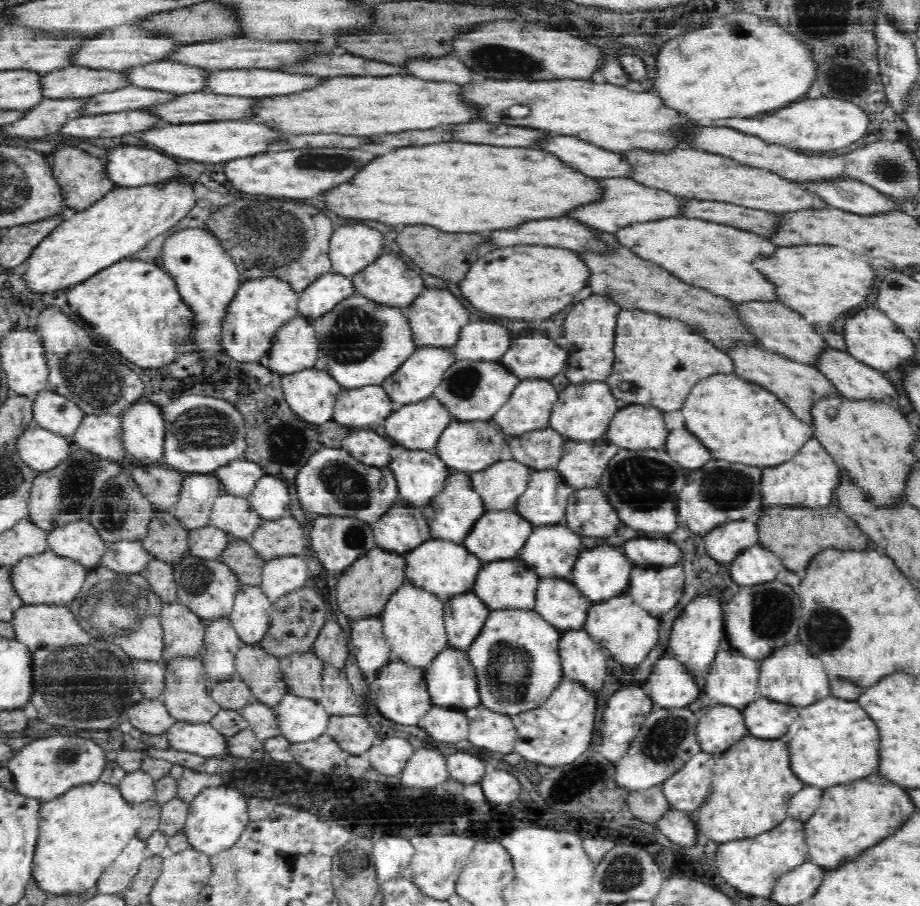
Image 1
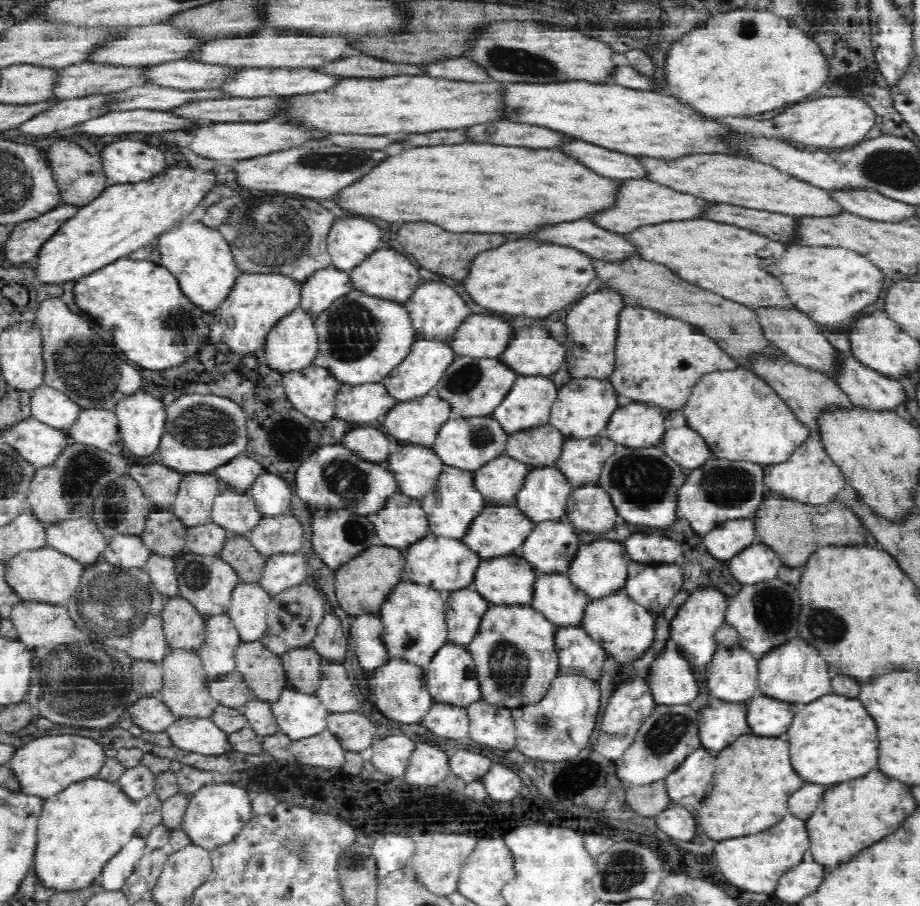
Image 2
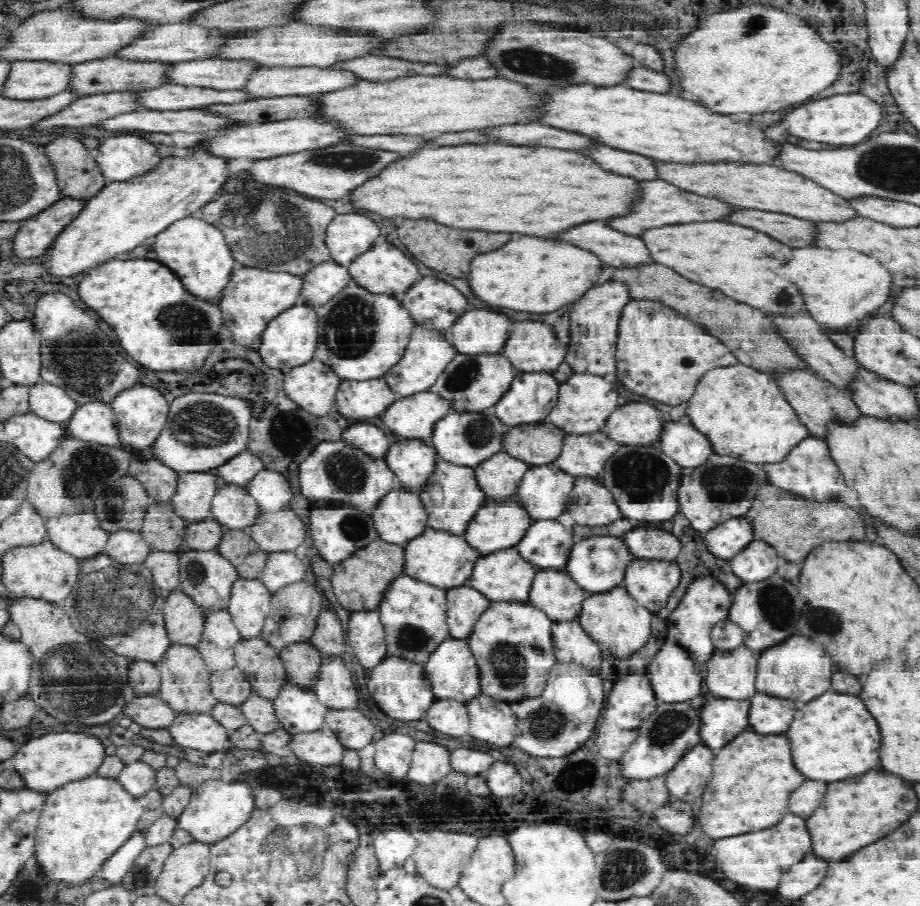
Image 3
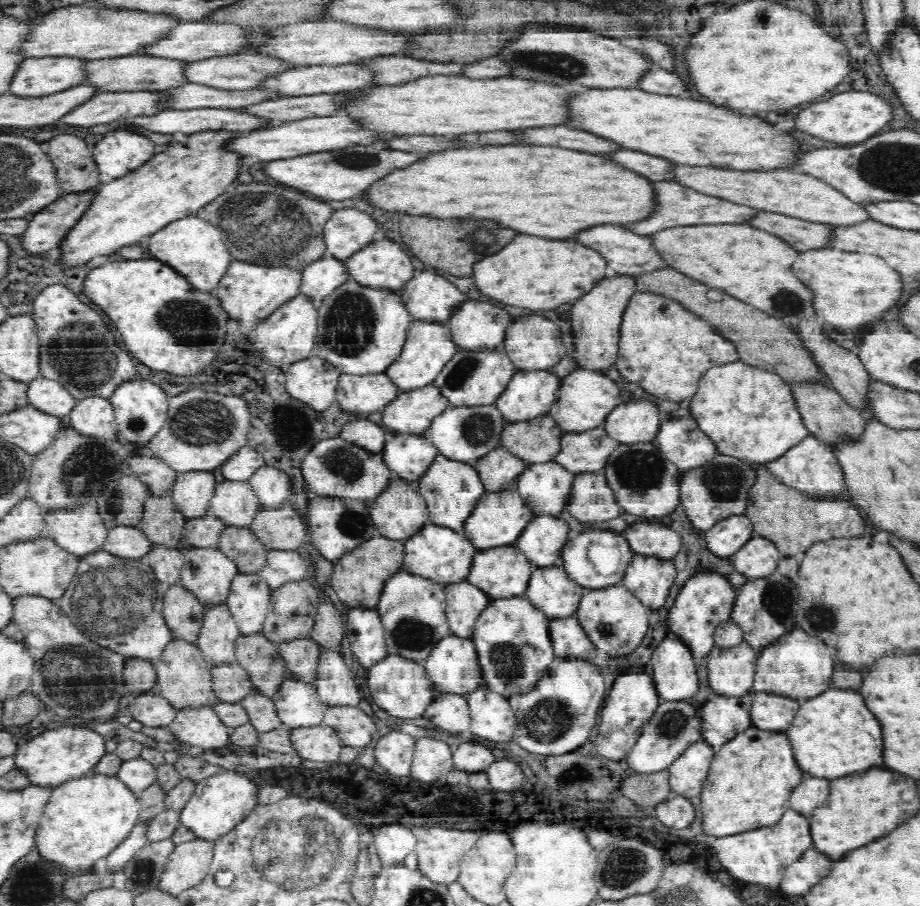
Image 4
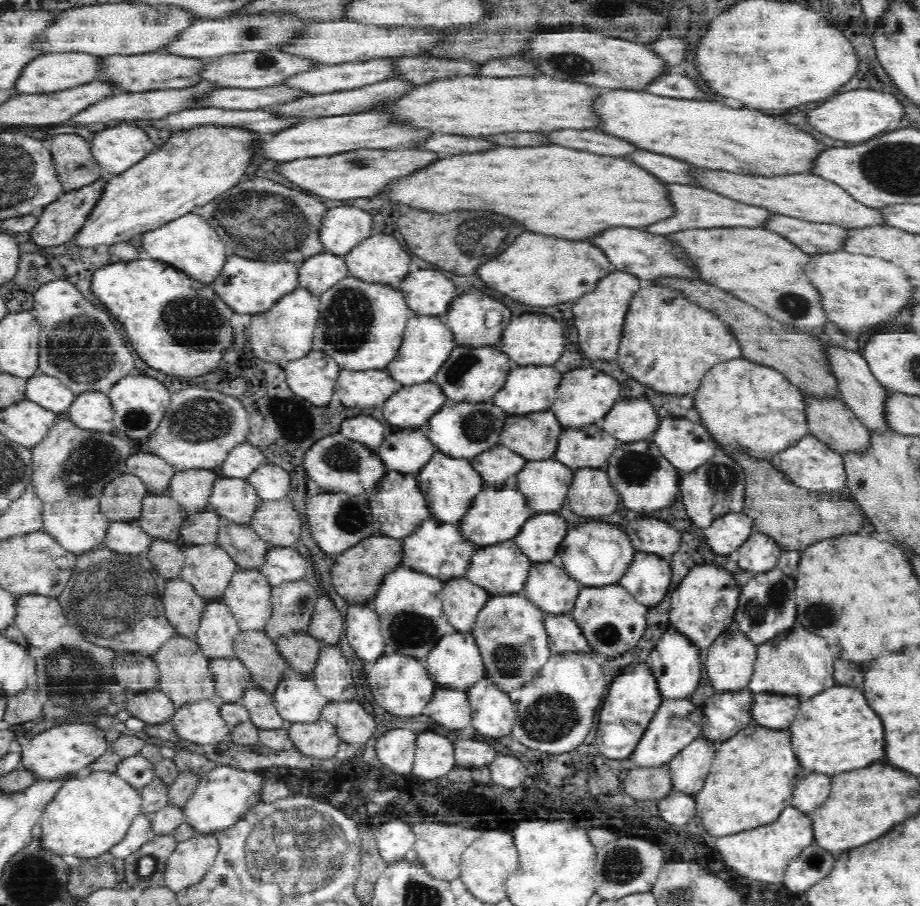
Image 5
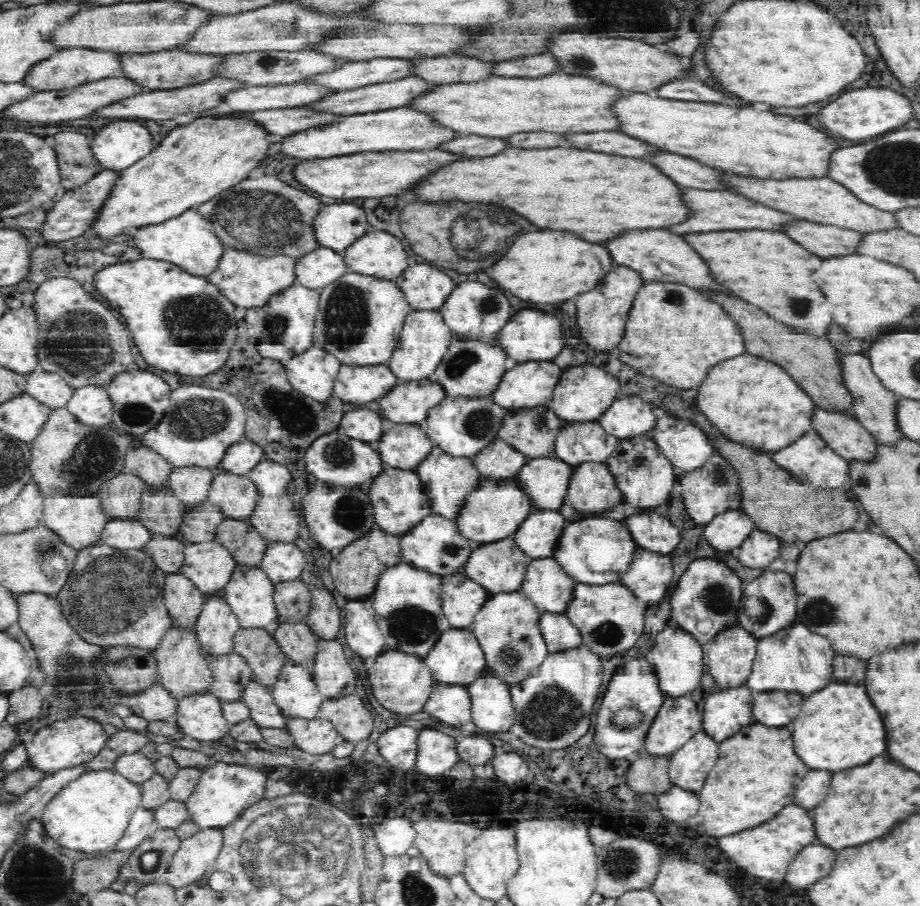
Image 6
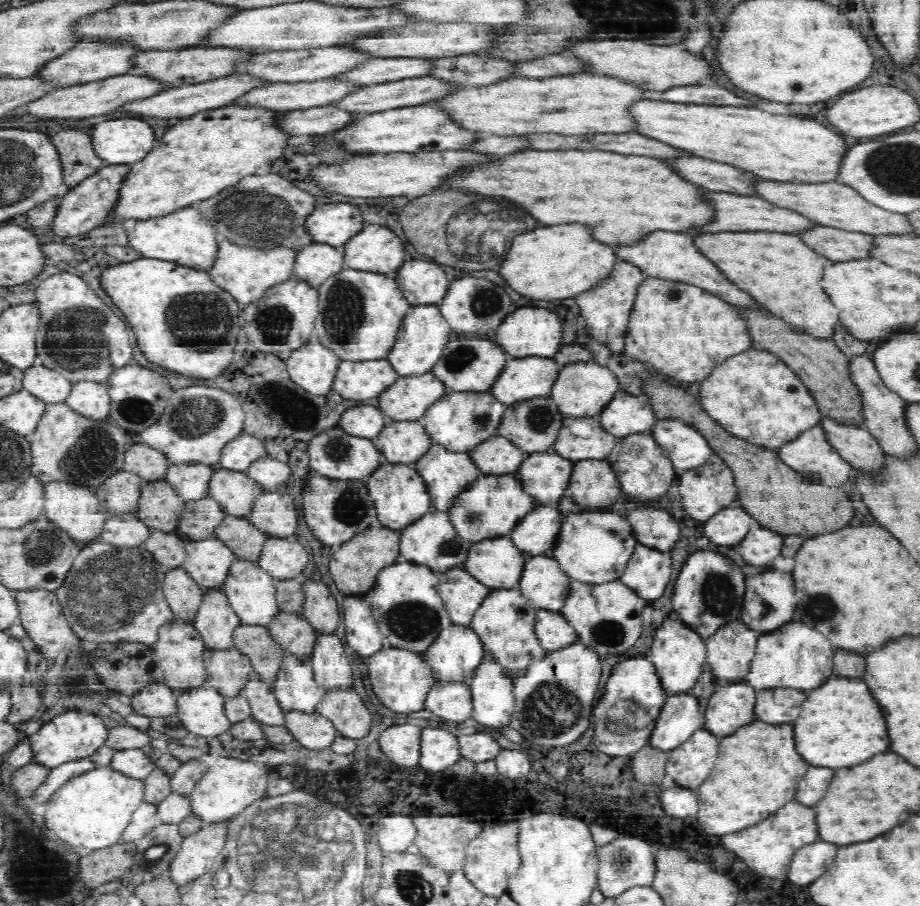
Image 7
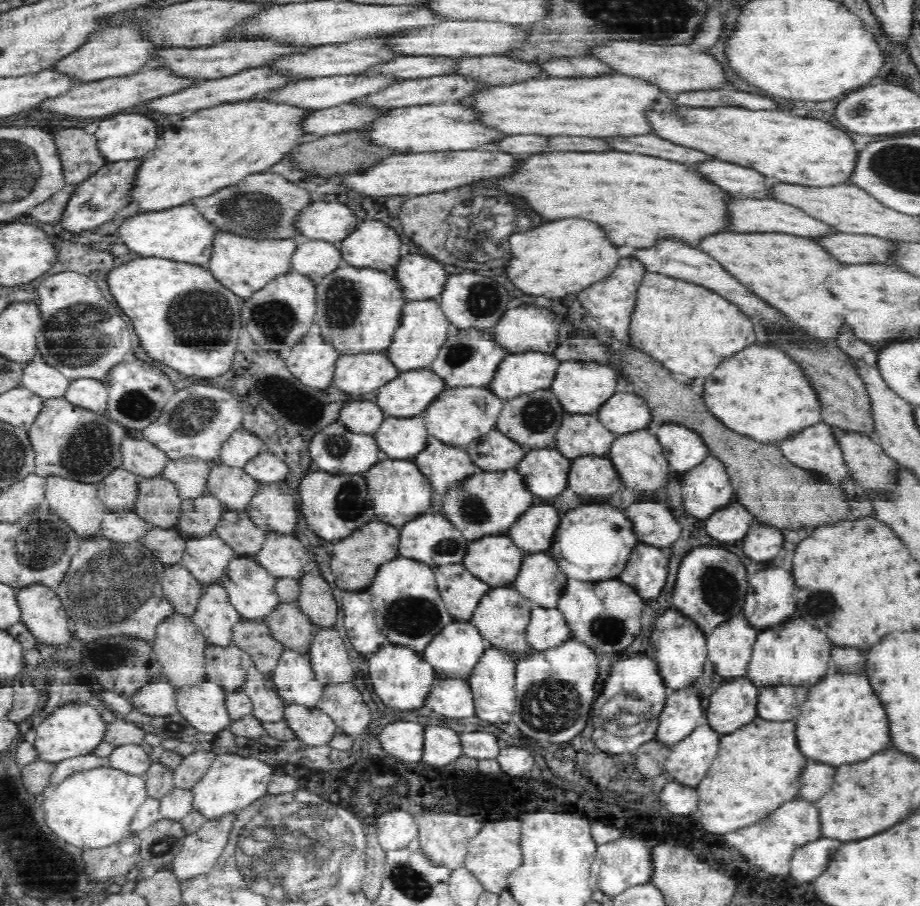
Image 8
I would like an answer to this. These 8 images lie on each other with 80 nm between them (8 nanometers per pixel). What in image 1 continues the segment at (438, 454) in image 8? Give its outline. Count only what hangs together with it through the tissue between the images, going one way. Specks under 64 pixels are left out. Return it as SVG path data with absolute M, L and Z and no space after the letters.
M451 470L444 480L444 486L436 496L428 498L422 507L424 516L428 519L431 538L450 540L462 543L472 530L473 523L485 512L485 504L481 494L473 489L470 473Z

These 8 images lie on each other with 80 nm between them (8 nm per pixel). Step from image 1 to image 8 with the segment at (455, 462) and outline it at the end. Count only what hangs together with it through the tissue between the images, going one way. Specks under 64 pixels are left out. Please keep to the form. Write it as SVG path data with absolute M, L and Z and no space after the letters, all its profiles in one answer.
M486 385L446 386L445 390L427 405L422 415L430 435L454 446L464 446L496 427L503 401Z

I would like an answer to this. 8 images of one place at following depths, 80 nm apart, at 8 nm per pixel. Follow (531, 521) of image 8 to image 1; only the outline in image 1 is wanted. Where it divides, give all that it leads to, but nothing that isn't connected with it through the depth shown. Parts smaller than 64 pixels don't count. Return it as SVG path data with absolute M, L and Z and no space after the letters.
M535 526L518 556L539 577L559 575L571 579L573 563L580 554L580 535L569 526Z

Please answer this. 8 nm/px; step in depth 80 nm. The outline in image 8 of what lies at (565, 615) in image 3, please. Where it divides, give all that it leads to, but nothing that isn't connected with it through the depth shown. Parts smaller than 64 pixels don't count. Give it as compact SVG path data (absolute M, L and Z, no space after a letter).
M536 552L526 554L523 558L513 585L521 596L530 601L531 608L536 606L556 608L556 602L565 590L566 582L567 576L564 576L554 557L551 554L544 554L544 552Z

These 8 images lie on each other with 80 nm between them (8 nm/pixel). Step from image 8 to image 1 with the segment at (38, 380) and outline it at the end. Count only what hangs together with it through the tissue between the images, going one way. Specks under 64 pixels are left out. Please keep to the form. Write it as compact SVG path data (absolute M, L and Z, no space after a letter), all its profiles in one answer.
M48 388L40 390L40 393L34 396L33 420L40 426L48 427L48 430L54 430L71 438L85 412L75 402L72 402L72 399L48 390Z

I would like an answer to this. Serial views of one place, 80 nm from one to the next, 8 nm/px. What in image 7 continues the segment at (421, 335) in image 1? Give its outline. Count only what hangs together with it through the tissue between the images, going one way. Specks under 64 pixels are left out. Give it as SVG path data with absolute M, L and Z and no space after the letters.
M407 257L393 276L410 305L439 304L448 290L446 272L439 263L428 258L420 260Z

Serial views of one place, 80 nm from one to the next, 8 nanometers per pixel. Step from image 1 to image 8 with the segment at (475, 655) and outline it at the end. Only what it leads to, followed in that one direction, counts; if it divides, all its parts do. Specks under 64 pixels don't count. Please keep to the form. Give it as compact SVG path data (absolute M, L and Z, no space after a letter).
M514 585L494 586L482 596L470 621L479 628L484 638L487 638L492 645L518 652L519 660L523 654L534 651L530 650L526 644L526 637L524 637L530 610L530 601L521 596Z

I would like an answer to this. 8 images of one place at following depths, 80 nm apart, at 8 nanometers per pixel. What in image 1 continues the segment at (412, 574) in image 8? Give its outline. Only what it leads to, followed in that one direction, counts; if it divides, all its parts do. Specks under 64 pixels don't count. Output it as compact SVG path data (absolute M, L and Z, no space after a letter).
M405 582L398 586L385 603L380 615L383 633L390 649L392 659L400 659L412 666L425 668L432 659L448 646L448 633L445 625L446 601L438 593L423 586Z

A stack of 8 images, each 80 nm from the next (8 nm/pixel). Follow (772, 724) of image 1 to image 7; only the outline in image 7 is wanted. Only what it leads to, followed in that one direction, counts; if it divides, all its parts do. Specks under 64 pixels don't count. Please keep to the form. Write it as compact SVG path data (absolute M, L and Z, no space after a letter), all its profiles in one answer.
M780 686L760 689L756 697L756 716L764 722L792 722L800 714L800 704L808 698L804 690Z

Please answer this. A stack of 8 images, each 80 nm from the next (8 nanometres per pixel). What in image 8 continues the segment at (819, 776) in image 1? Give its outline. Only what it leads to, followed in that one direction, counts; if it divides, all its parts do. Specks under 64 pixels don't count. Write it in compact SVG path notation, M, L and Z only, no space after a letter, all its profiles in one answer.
M828 674L812 686L796 722L800 750L818 762L850 764L890 746L888 716L864 674Z

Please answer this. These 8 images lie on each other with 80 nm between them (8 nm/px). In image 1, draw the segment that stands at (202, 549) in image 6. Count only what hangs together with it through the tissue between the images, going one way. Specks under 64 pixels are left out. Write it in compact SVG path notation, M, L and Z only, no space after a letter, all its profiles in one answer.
M189 553L174 562L173 567L178 601L190 606L207 622L216 618L229 617L236 590L242 584L231 567L218 558L202 558Z

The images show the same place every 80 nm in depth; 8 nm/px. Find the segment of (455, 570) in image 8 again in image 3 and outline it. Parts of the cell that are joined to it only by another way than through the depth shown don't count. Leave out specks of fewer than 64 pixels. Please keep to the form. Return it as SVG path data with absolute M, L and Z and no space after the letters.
M468 583L448 588L447 599L447 623L451 636L468 639L474 630L478 617L491 605L492 600Z

